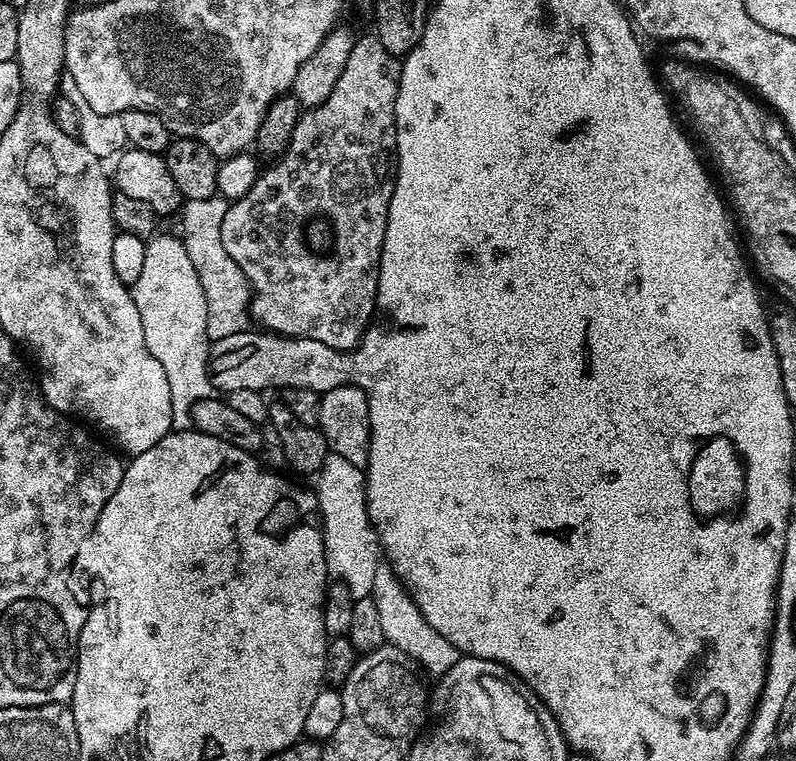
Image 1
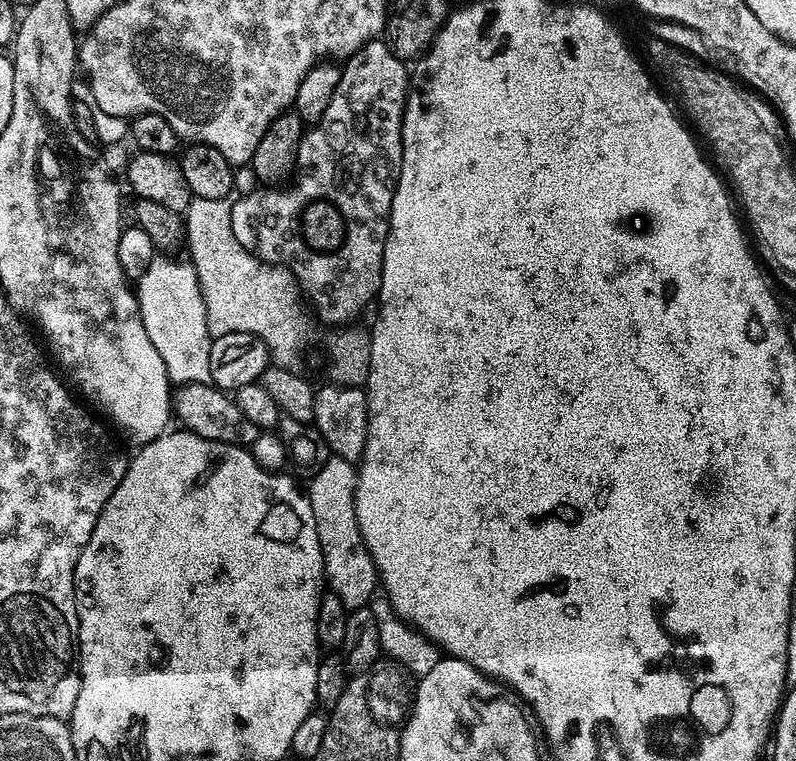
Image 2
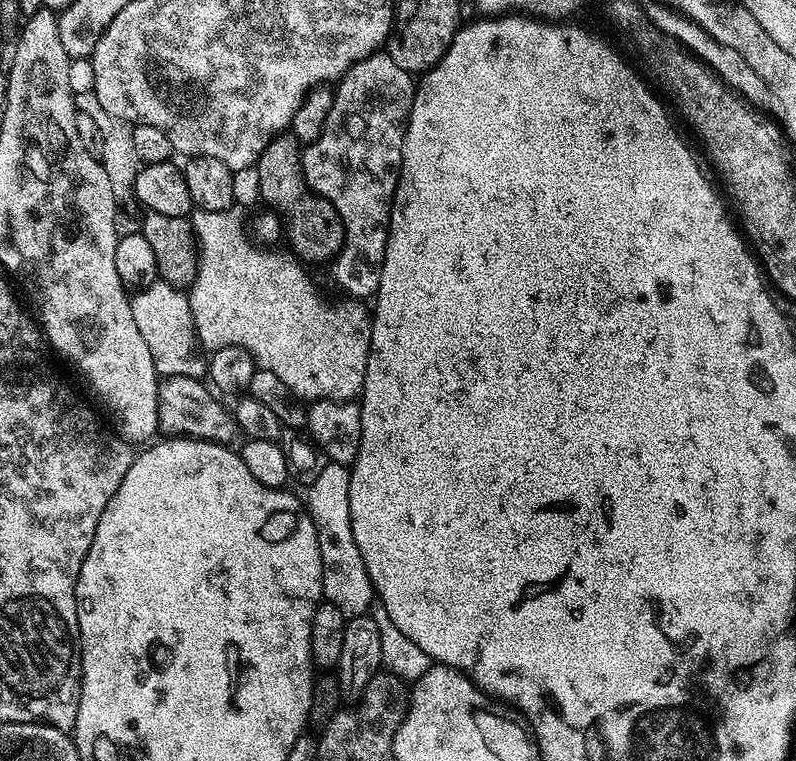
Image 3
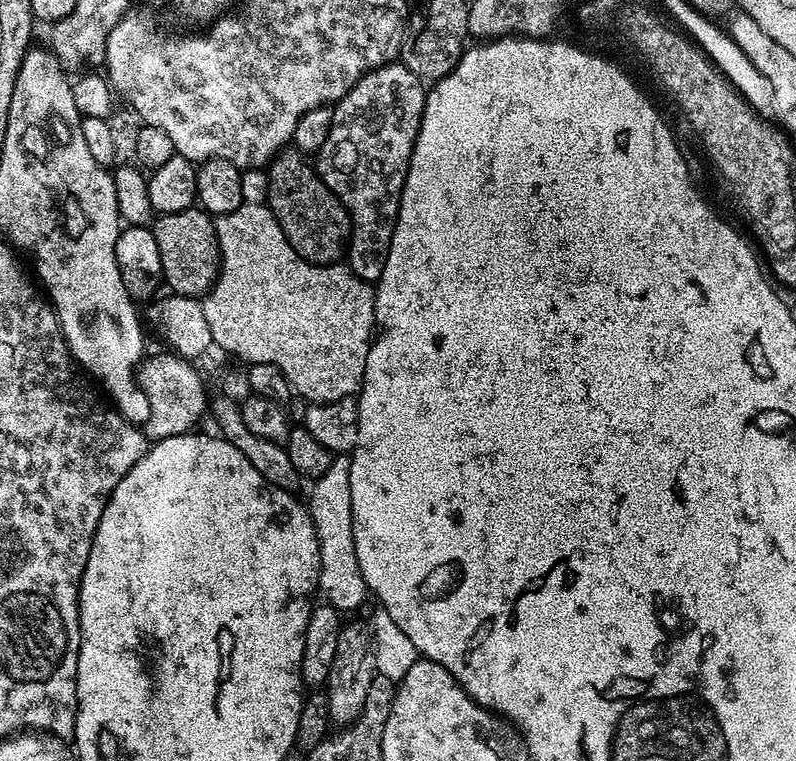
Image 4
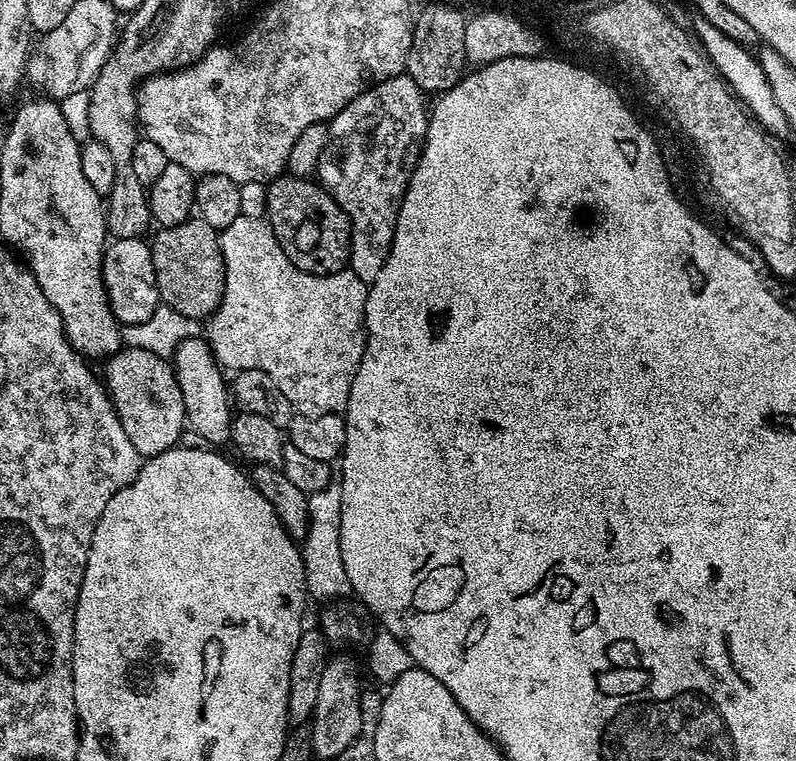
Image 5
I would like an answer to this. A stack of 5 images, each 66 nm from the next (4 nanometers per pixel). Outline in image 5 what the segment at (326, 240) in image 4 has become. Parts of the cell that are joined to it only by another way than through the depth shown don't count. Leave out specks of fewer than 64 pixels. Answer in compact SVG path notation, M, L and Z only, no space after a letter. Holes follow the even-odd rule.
M281 174L267 185L266 219L278 238L286 258L298 270L315 276L329 276L345 271L352 259L352 223L338 202L315 179Z

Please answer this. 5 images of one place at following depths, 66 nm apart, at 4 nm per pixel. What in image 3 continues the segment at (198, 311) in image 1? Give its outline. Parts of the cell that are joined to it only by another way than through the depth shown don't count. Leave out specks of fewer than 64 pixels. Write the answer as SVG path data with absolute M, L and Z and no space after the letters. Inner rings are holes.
M157 282L137 291L131 301L134 326L138 326L138 334L142 334L146 346L150 346L157 373L164 378L203 377L206 372L206 360L205 357L203 360L202 357L196 356L196 324L192 320L192 307L188 305L187 295L175 284Z

